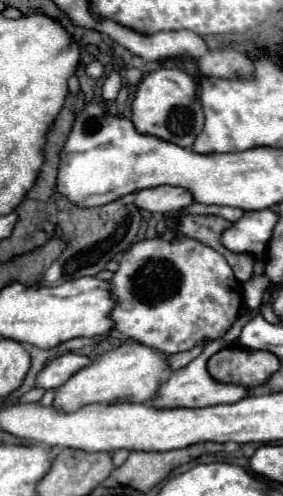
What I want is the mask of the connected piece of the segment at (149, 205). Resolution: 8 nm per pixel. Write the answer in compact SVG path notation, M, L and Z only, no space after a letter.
M172 185L142 189L136 197L136 205L150 213L176 213L188 207L190 203L194 203L192 193L182 187L172 187Z

